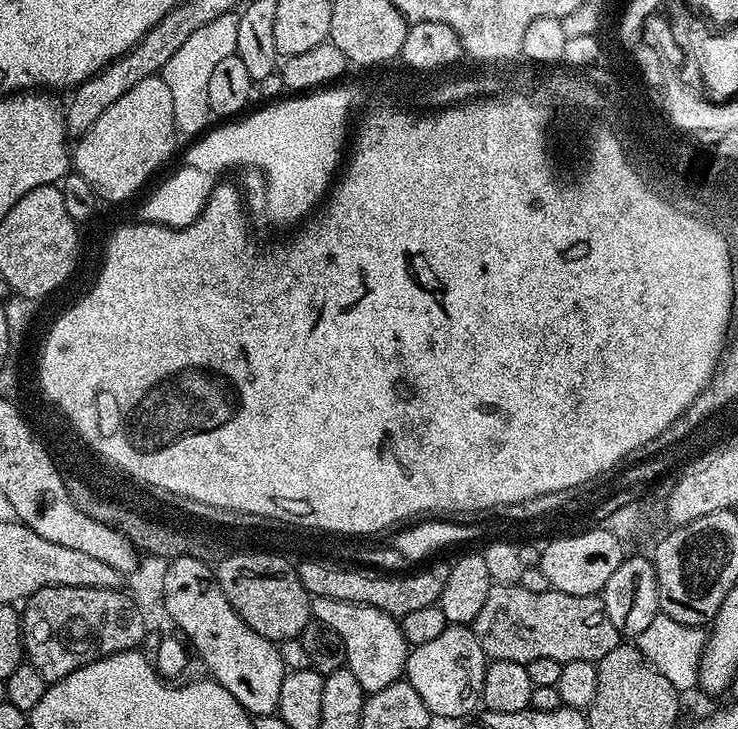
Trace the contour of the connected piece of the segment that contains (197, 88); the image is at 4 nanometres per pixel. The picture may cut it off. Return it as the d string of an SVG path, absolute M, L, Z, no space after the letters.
M235 11L214 18L214 22L206 22L206 26L194 30L194 34L190 34L190 38L186 38L186 42L182 42L181 48L174 53L174 58L166 62L162 75L170 89L170 99L174 101L174 122L181 137L199 137L209 127L212 111L206 93L210 87L210 74L225 58L236 54L239 21L240 12Z

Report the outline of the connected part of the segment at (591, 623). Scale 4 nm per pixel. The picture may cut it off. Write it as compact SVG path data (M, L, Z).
M493 583L490 594L486 594L482 611L470 627L489 661L505 660L526 665L534 662L534 658L554 658L560 664L579 660L599 662L606 658L606 654L610 654L610 650L622 643L620 632L614 626L614 622L610 622L610 614L606 614L606 606L599 595L575 596L555 590L537 594L534 590L526 590L520 583Z

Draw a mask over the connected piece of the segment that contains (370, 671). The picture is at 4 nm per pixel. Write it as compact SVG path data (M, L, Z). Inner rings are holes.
M321 596L311 597L310 612L319 623L342 634L348 659L346 666L354 674L354 678L358 678L364 693L382 690L405 675L410 645L404 641L397 617L387 616L382 610L365 604L351 604Z

